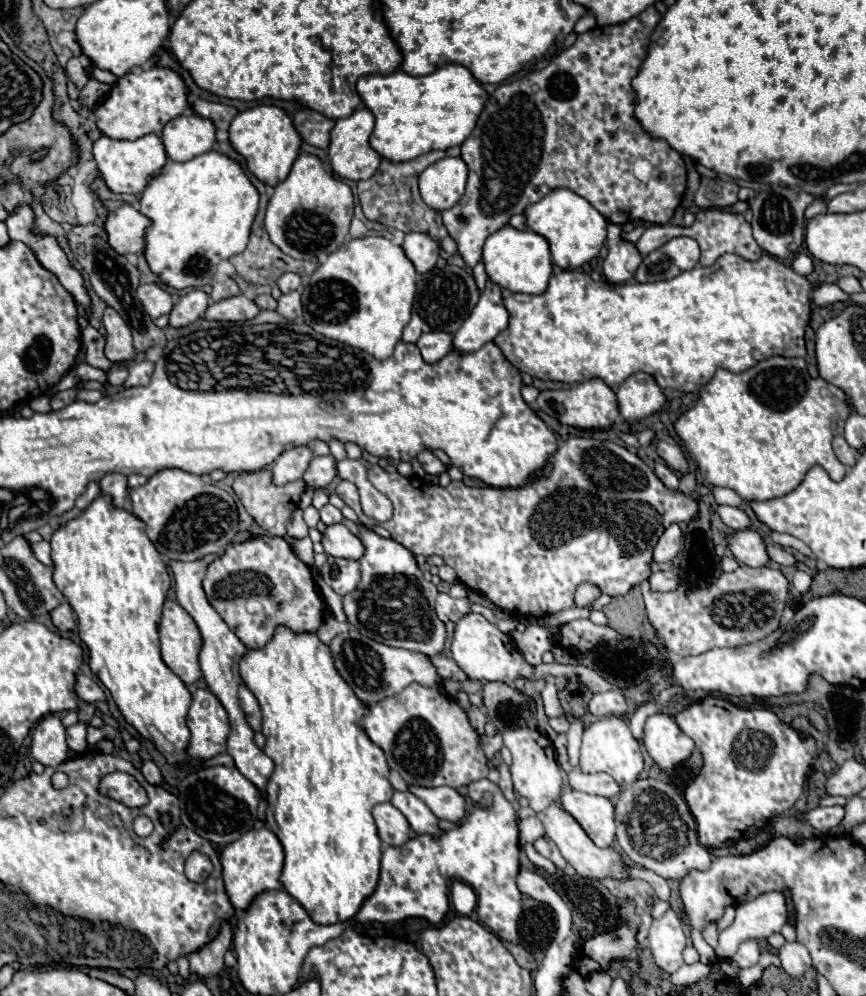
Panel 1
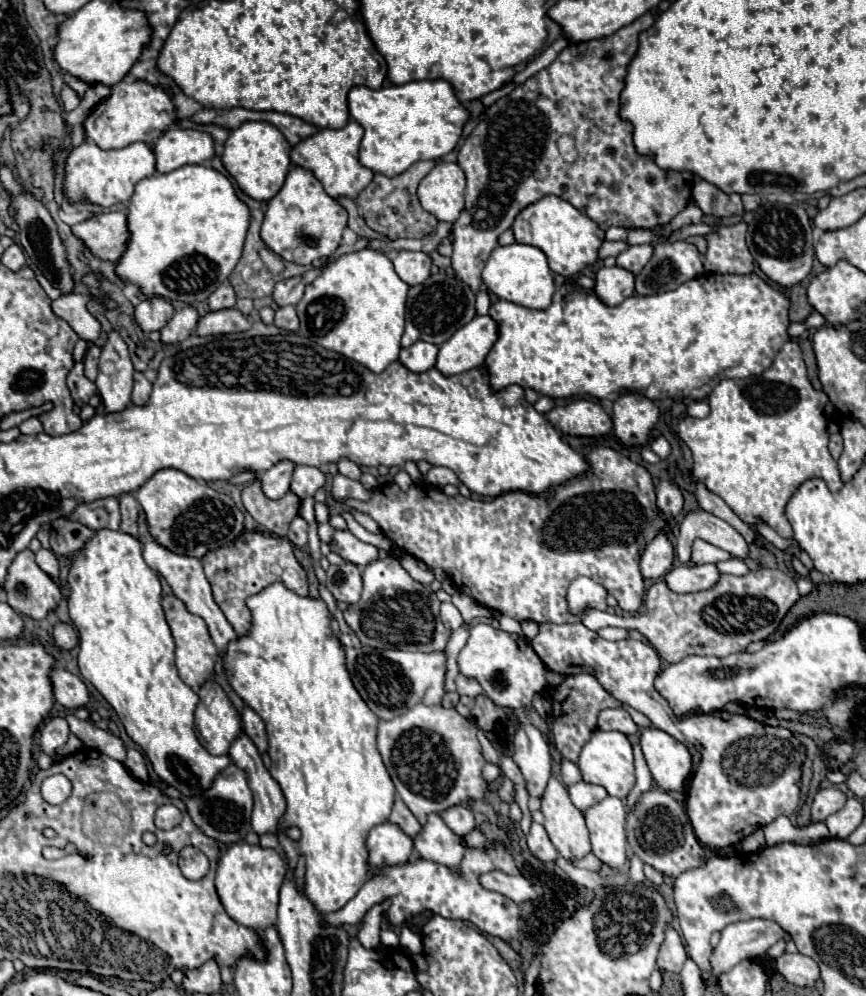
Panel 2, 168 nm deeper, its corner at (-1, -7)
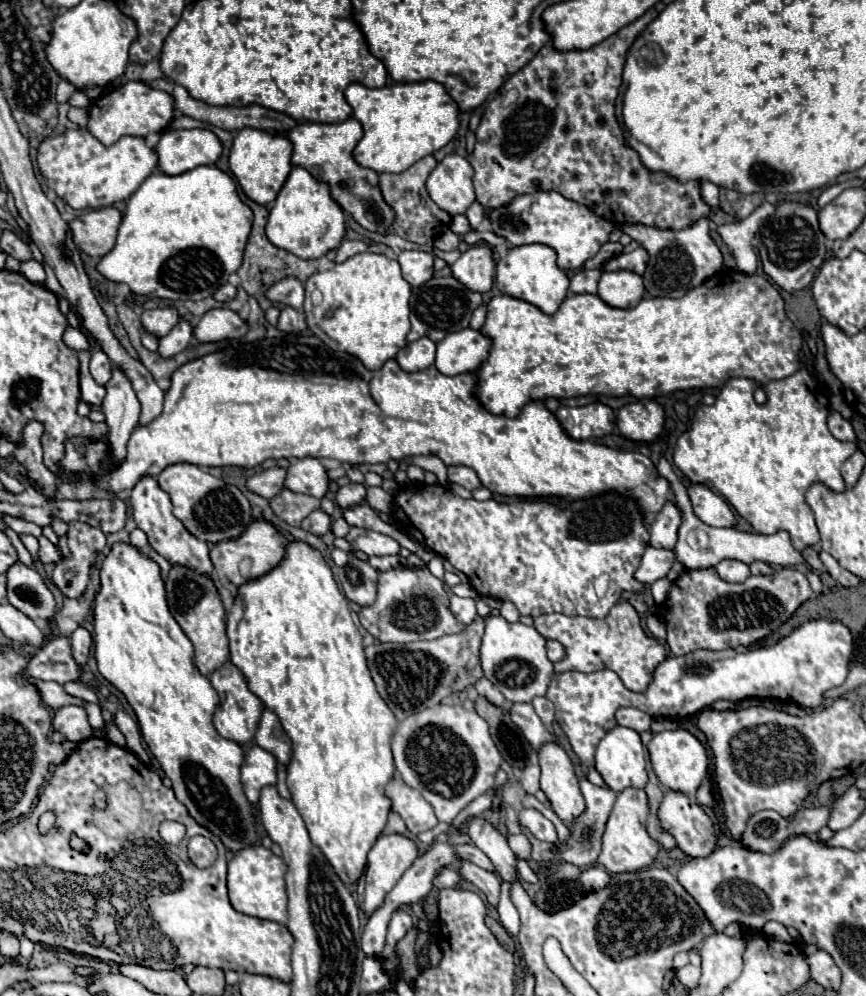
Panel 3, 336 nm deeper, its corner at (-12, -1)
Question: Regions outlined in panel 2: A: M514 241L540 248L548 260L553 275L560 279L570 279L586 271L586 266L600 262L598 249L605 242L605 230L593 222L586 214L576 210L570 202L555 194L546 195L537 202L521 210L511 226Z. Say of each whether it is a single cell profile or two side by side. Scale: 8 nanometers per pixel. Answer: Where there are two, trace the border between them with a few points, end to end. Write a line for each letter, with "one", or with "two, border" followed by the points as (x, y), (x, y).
A: one

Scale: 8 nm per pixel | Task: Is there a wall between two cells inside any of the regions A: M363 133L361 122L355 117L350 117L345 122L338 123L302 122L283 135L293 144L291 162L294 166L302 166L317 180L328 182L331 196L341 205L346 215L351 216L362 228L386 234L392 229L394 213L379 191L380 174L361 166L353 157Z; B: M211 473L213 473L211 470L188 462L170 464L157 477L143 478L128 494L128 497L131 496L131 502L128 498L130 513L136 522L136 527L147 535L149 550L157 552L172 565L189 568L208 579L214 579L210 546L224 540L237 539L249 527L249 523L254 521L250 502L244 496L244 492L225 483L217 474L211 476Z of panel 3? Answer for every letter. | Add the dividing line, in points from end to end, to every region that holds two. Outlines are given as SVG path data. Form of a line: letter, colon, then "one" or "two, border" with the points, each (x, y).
A: one
B: two, border (156, 477), (158, 486), (170, 499), (172, 513), (190, 533), (209, 546)

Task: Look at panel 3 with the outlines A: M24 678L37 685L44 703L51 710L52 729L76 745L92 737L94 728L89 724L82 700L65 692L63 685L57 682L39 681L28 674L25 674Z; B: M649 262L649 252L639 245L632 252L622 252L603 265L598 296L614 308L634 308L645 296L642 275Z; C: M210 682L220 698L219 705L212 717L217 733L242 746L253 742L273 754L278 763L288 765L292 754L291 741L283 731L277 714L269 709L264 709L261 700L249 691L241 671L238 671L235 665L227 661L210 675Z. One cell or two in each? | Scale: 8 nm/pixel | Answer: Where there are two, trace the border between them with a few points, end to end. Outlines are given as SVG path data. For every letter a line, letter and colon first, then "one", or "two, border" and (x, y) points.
A: two, border (82, 706), (76, 704), (62, 705), (52, 712)
B: two, border (602, 271), (628, 269), (641, 275)
C: two, border (263, 708), (257, 722), (253, 741)

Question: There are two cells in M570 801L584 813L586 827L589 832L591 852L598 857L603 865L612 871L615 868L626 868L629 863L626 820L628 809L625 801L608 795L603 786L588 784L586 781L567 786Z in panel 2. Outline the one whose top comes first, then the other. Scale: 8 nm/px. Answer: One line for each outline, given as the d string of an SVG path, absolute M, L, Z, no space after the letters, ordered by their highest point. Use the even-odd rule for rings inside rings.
M586 781L577 782L577 784L571 784L567 786L570 801L572 804L581 810L582 813L598 802L608 797L608 792L603 786L597 786L595 784L588 784Z
M608 795L584 813L591 852L612 871L629 863L625 801Z

